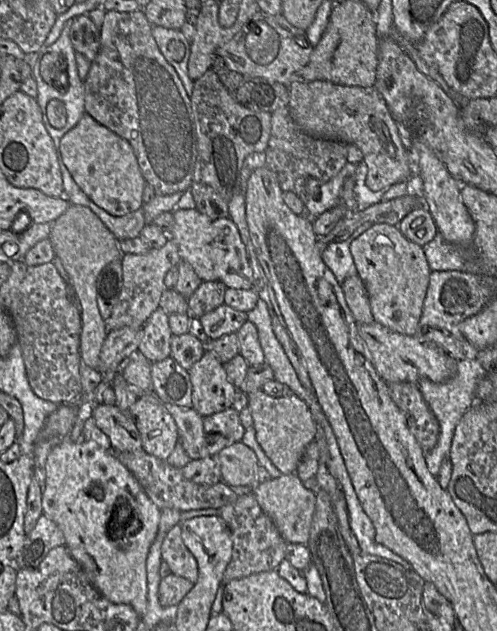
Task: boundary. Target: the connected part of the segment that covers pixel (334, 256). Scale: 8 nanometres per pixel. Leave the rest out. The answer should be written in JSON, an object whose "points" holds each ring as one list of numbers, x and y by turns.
{"points":[[364,223,344,241,329,244,322,252,321,258,326,266,332,271,340,285,350,276,357,276,358,271,350,252,351,242,369,229,371,223]]}

